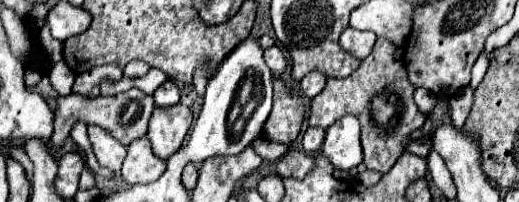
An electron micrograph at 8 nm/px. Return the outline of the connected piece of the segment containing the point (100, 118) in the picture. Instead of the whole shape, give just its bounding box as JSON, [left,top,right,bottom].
[51,88,153,150]

